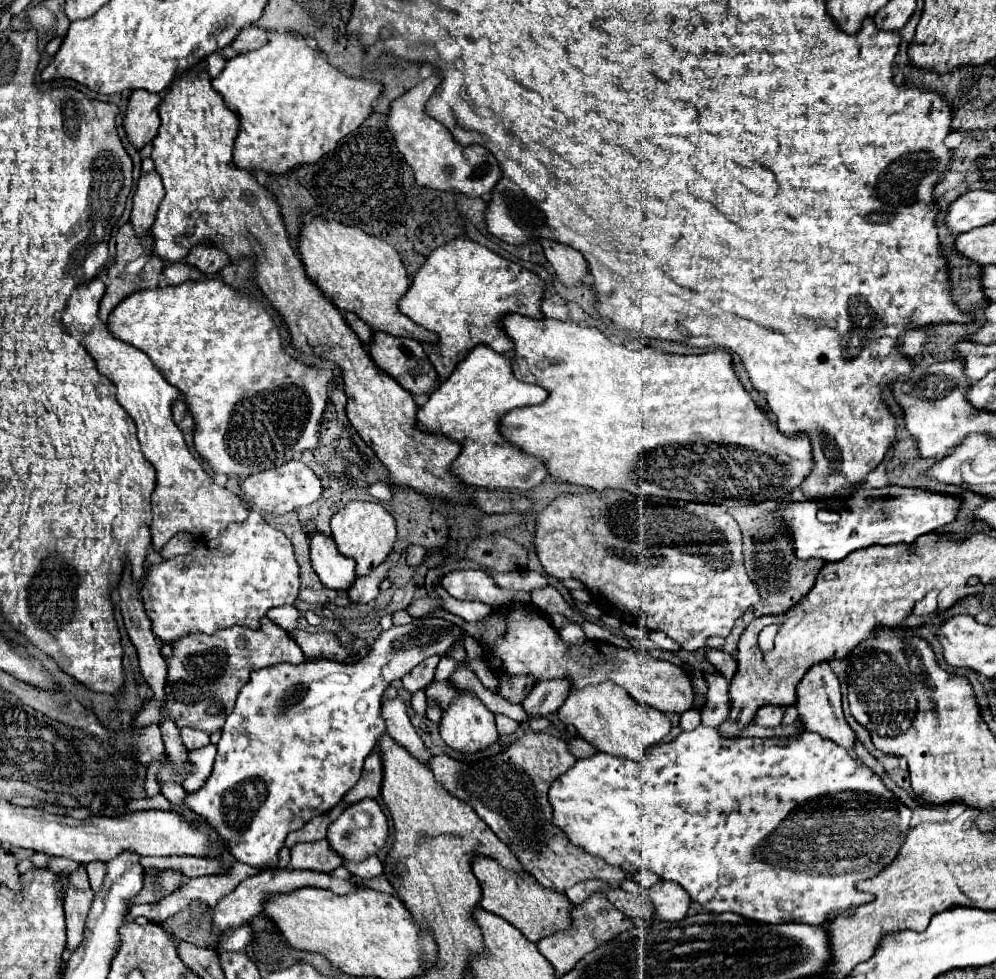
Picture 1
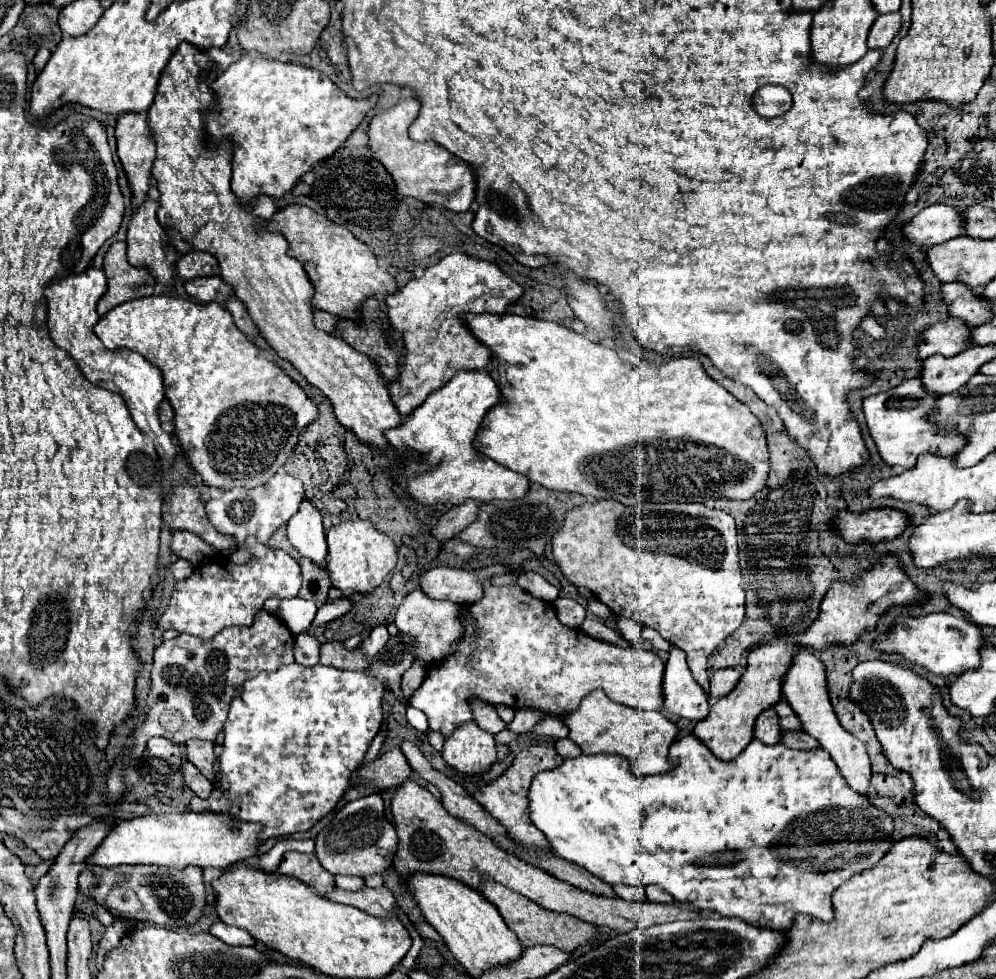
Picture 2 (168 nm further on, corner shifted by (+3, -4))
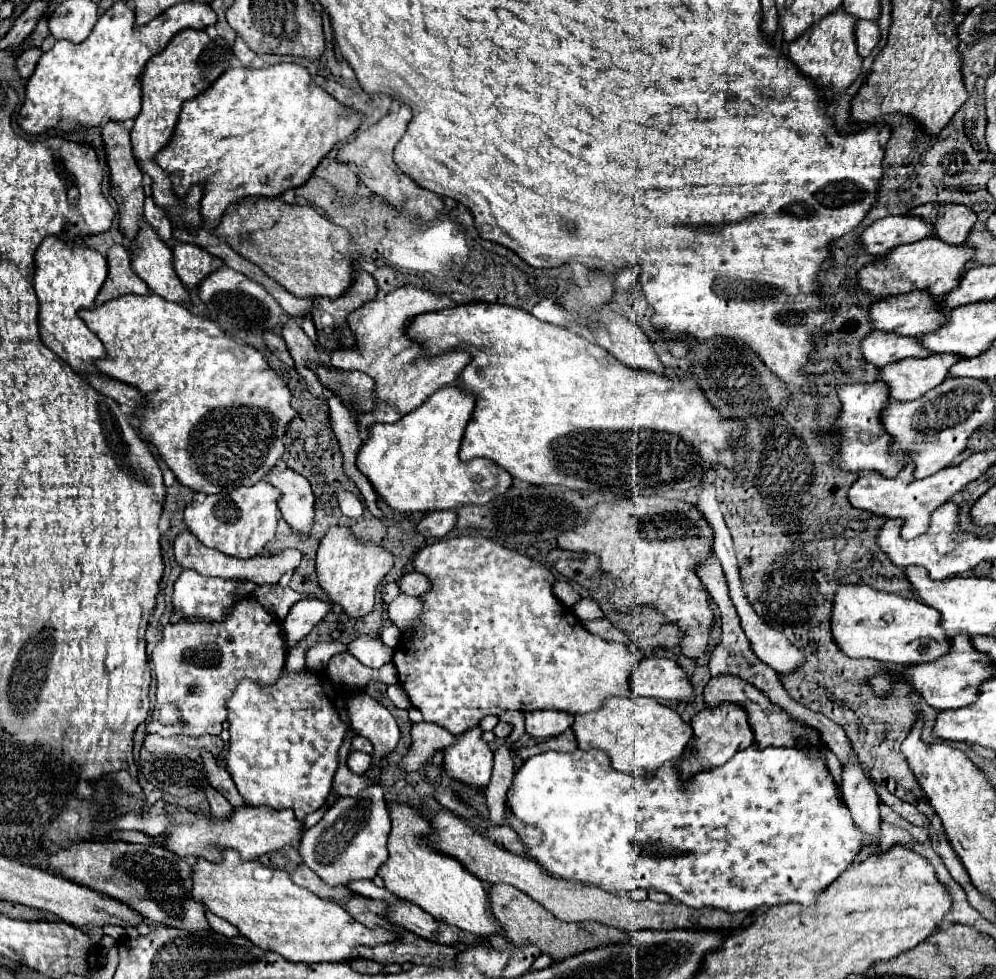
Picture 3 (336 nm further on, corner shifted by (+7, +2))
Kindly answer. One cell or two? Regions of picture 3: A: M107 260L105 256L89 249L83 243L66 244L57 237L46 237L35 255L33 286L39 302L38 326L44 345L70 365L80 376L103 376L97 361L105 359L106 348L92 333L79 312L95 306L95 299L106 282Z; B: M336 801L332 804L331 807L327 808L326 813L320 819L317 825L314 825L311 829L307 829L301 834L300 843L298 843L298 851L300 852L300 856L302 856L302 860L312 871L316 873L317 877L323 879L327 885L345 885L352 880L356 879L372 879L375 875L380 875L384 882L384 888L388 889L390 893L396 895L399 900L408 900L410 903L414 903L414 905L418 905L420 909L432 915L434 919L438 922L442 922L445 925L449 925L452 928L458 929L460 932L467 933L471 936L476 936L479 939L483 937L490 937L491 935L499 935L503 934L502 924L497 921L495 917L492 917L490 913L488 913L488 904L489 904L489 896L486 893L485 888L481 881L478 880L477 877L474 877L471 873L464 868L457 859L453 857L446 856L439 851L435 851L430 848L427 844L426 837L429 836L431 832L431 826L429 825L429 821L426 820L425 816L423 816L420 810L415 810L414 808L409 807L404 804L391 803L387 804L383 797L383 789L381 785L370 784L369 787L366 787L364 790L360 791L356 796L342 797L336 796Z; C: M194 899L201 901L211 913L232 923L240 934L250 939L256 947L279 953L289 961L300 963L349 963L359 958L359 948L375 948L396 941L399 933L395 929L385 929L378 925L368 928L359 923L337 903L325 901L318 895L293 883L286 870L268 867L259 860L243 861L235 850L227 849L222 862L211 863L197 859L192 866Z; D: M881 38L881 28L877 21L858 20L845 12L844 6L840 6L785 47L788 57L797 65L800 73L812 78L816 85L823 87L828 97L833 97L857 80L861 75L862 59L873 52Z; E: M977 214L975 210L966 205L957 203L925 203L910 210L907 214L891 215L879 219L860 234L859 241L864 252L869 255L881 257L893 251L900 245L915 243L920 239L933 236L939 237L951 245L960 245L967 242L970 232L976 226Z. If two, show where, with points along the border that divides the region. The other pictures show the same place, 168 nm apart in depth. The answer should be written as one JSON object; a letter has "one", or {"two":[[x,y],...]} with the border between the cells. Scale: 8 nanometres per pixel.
{"A":"one","B":{"two":[[388,805],[388,814],[391,821],[387,837],[388,855],[377,870],[377,874]]},"C":"one","D":{"two":[[858,20],[854,28],[855,45],[858,54],[862,58]]},"E":{"two":[[908,213],[926,217],[932,223],[935,235]]}}

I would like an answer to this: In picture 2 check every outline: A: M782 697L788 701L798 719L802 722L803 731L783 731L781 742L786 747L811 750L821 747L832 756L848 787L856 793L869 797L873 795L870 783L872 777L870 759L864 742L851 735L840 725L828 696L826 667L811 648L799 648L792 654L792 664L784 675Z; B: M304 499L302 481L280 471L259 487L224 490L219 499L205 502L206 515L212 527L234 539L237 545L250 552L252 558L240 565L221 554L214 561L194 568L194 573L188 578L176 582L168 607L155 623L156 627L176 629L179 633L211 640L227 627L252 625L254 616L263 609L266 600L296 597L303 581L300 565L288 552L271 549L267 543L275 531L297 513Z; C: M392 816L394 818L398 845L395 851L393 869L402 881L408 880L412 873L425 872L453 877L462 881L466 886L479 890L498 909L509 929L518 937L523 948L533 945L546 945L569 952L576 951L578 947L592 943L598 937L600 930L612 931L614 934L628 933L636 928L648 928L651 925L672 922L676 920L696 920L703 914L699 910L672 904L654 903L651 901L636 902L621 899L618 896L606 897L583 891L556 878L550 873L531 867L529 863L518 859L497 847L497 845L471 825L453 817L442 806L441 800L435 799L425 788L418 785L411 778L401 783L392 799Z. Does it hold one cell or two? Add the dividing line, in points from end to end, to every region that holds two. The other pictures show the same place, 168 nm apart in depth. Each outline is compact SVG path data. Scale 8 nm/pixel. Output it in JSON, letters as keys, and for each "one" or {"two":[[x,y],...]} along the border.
{"A":{"two":[[803,729],[812,737],[820,746]]},"B":{"two":[[266,544],[252,536],[244,545]]},"C":{"two":[[479,890],[480,885],[490,877],[541,906],[571,914],[600,929]]}}

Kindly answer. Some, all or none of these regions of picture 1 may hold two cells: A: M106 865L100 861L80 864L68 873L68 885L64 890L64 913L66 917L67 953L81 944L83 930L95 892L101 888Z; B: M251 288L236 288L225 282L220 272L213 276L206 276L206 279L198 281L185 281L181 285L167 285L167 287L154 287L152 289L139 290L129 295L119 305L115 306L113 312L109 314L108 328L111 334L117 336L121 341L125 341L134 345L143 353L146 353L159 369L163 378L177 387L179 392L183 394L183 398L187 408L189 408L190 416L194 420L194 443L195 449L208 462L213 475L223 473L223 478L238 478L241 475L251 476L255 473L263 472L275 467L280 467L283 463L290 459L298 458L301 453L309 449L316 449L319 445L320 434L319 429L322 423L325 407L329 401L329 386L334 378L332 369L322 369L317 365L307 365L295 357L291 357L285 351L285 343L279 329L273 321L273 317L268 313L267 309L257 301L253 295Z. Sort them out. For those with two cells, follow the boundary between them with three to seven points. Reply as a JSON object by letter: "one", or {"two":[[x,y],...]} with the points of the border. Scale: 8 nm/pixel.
{"A":{"two":[[84,864],[88,882],[94,892]]},"B":"one"}

